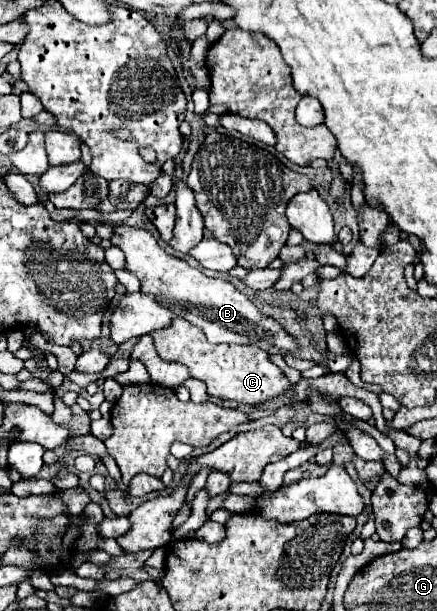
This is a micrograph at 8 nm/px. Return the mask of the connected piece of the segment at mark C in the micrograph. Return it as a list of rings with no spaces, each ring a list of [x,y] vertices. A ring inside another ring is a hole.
[[[175,315],[175,321],[171,321],[171,327],[159,329],[151,333],[155,349],[161,359],[165,361],[177,361],[185,365],[191,373],[191,377],[201,379],[207,383],[207,393],[211,397],[219,397],[225,401],[237,401],[245,405],[259,405],[265,401],[279,399],[291,391],[291,381],[285,377],[285,373],[269,361],[267,351],[263,351],[257,345],[213,345],[205,339],[203,331],[191,323],[187,323],[183,317]]]

